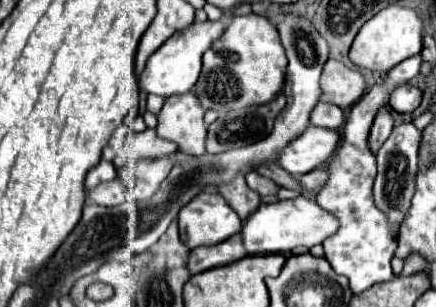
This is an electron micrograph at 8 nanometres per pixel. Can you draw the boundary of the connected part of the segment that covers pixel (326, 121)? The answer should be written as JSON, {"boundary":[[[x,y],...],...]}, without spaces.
{"boundary":[[[317,103],[317,107],[311,113],[311,123],[325,129],[339,129],[345,123],[345,113],[337,105]]]}

